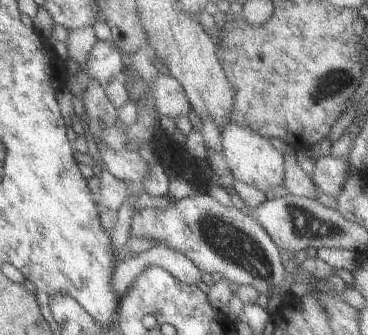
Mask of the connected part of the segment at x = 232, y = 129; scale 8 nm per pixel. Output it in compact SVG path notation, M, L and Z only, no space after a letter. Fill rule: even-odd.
M230 122L220 132L224 161L234 180L242 181L261 190L268 196L271 188L284 184L284 154L274 148L268 137L253 131L249 126Z

